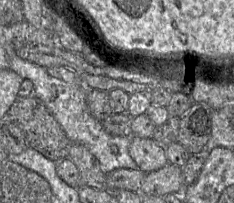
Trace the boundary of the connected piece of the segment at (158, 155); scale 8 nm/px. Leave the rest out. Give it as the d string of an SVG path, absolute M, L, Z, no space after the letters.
M132 136L129 154L138 168L147 174L157 171L169 163L165 148L151 138Z

